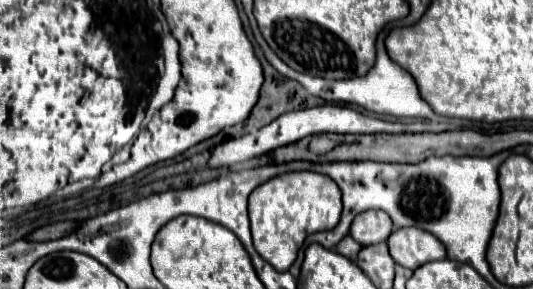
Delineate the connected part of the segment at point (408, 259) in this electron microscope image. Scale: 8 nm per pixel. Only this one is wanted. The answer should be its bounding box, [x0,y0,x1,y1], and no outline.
[388,228,446,270]

